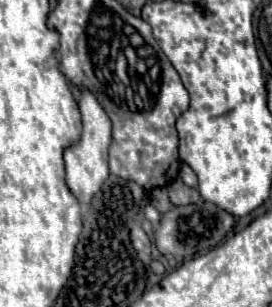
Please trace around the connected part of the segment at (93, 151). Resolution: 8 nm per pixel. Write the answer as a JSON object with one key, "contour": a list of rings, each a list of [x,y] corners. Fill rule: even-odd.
{"contour":[[[79,89],[79,107],[83,117],[83,129],[77,143],[65,149],[65,171],[67,171],[67,187],[79,199],[81,205],[89,203],[91,197],[101,189],[103,181],[109,175],[107,169],[107,149],[111,143],[111,119],[97,101],[97,97],[89,89]]]}

